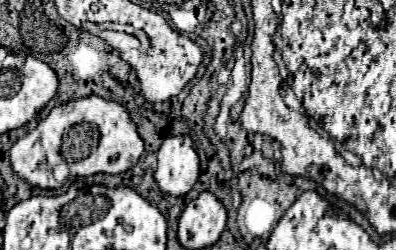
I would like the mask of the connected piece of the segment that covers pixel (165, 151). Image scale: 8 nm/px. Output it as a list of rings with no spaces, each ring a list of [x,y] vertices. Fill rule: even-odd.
[[[169,136],[163,140],[159,152],[157,152],[157,170],[155,170],[155,180],[161,188],[161,192],[171,194],[171,196],[185,196],[197,182],[201,166],[199,166],[199,156],[193,148],[191,136]]]

